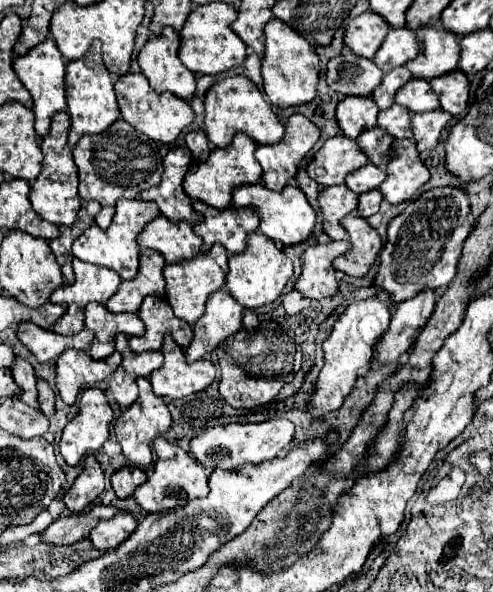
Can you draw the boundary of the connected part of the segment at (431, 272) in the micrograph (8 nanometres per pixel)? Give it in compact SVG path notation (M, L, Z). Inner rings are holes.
M434 188L410 202L388 224L388 240L380 252L380 268L374 276L374 286L384 288L392 304L414 298L426 288L448 284L462 254L462 244L474 226L468 194L460 188Z

